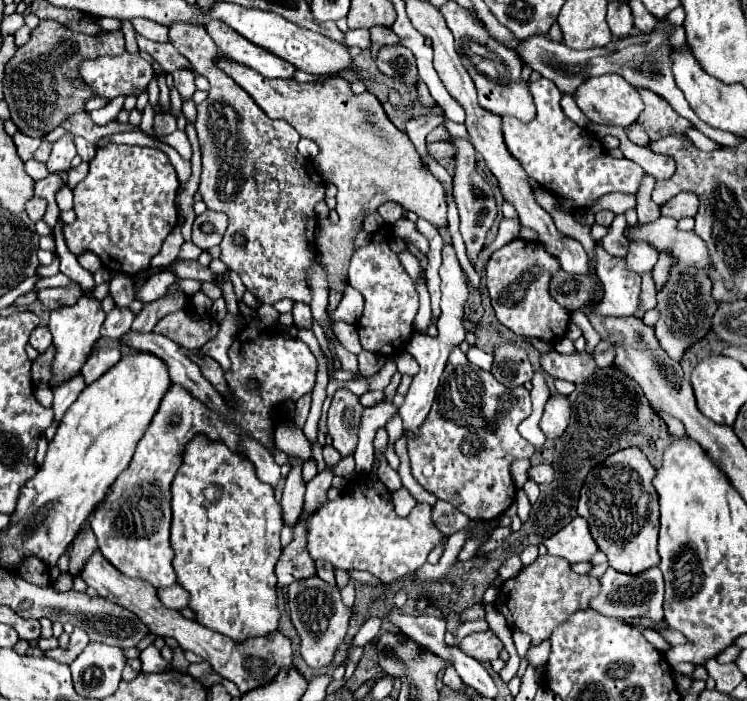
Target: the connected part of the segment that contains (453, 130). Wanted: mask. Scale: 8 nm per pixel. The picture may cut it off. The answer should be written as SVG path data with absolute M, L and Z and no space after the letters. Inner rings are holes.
M445 117L444 125L448 129L448 132L452 138L462 138L469 140L469 134L467 132L466 126L463 123L455 123Z

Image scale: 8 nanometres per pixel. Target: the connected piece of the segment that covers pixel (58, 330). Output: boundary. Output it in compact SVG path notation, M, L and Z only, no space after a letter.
M82 296L74 306L64 306L64 308L50 312L50 320L46 326L52 334L52 344L56 348L56 354L52 360L52 378L48 382L50 388L56 388L80 374L84 362L88 360L88 354L92 352L94 344L100 338L100 326L104 322L104 318L106 316L100 310L100 302L92 300L90 296Z

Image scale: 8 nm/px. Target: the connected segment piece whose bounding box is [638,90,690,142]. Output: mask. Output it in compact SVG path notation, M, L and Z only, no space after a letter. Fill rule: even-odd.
M640 90L640 98L644 102L644 112L640 114L638 122L646 128L650 142L668 136L668 134L678 134L682 136L686 128L690 128L690 122L682 116L678 116L666 100L656 96L650 90Z

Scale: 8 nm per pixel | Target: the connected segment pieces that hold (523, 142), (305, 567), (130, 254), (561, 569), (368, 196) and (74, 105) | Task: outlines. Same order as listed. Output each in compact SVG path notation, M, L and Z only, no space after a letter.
M540 78L536 82L528 84L530 94L534 98L534 106L536 106L536 118L532 122L520 122L514 116L502 116L502 136L504 136L504 144L508 148L508 152L512 152L512 156L516 160L520 160L520 166L524 166L524 172L528 176L532 176L544 190L552 192L556 198L560 200L572 200L576 210L590 210L588 206L592 206L600 196L611 192L621 192L625 194L636 194L640 180L644 176L644 170L626 160L626 158L612 158L608 154L608 150L602 146L600 140L592 138L590 132L578 128L560 108L560 98L562 94L558 92L556 84L552 84L552 80Z
M296 522L292 542L282 548L282 556L276 564L278 588L284 588L294 580L302 580L314 574L314 560L308 556L308 550L304 548L304 528L300 528L300 522Z
M118 144L98 148L88 176L72 190L76 220L62 226L68 250L74 256L94 252L102 266L128 276L148 270L152 256L160 252L164 238L178 222L174 202L178 186L174 166L158 148Z
M544 554L538 560L524 568L516 578L510 578L502 584L500 596L494 602L496 610L504 614L510 628L524 630L532 636L532 644L540 644L542 640L550 638L552 630L568 620L570 614L576 610L588 608L588 600L600 592L598 578L580 576L570 570L570 564L562 558Z
M224 54L218 56L218 66L254 98L266 116L286 120L302 138L318 144L320 152L314 158L314 166L326 182L338 188L336 212L340 220L332 224L330 218L324 218L318 220L316 226L316 248L322 254L330 286L338 286L340 290L348 286L348 264L354 254L352 238L362 230L364 216L374 212L380 204L402 204L406 212L418 214L436 228L444 228L448 224L448 202L442 182L424 168L414 144L388 120L374 94L364 92L354 96L350 92L350 84L338 76L306 84L296 80L268 80L258 72L228 60Z
M40 20L32 30L30 40L16 50L8 60L4 72L4 100L8 102L12 122L30 138L42 138L46 132L54 130L70 114L82 112L84 102L92 98L88 86L80 82L78 66L86 58L98 56L118 56L124 52L122 32L104 32L100 36L78 34L54 20Z

